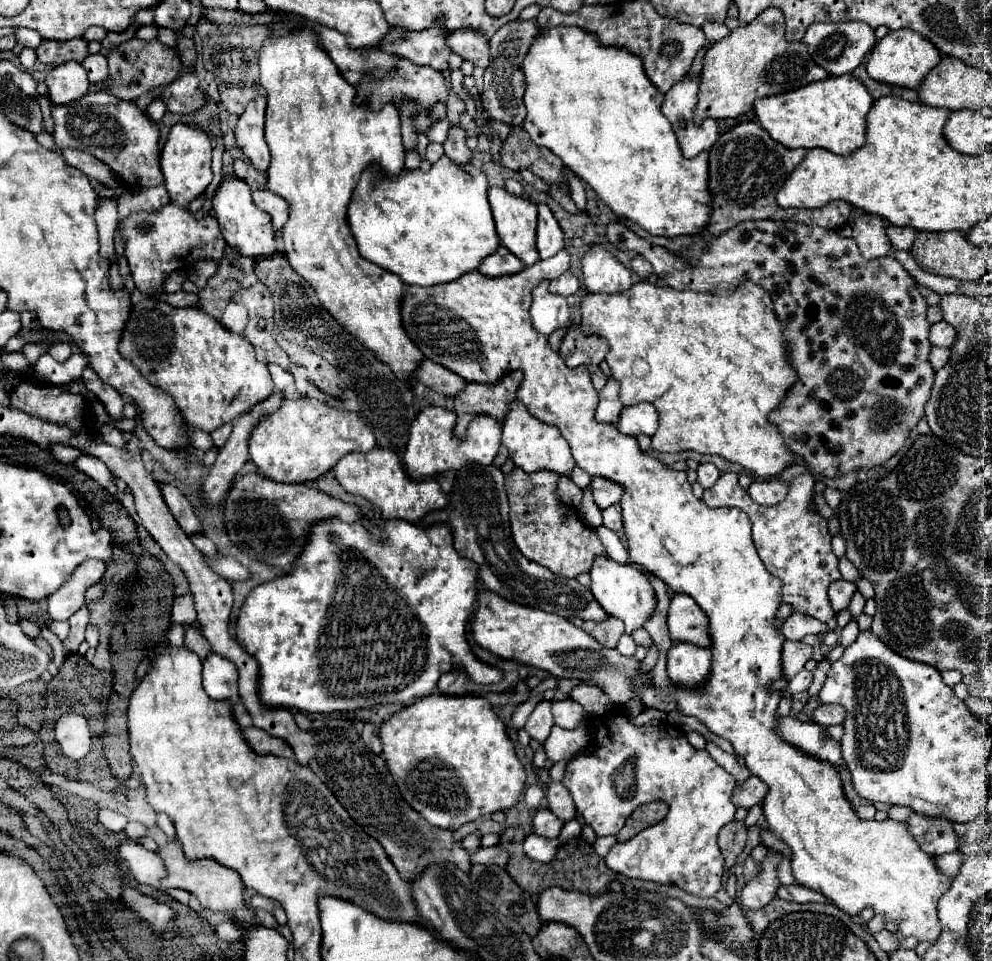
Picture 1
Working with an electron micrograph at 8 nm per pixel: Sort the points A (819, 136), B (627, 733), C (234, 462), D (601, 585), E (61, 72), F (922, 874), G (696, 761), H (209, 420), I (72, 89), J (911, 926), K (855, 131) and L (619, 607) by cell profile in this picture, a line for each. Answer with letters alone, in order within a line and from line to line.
A K
B G
C
D L
E I
F J
H

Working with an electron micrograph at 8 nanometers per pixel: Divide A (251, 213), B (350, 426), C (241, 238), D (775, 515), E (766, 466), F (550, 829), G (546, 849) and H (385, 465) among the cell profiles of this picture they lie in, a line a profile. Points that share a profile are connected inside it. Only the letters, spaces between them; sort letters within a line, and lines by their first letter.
A C
B
D
E
F
G
H

